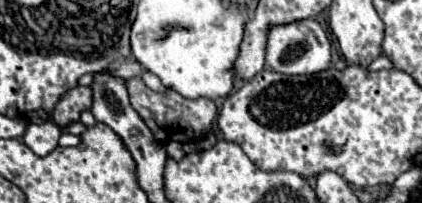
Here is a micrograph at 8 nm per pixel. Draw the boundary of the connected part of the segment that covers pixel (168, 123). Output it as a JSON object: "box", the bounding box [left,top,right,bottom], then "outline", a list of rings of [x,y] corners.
{"box":[127,77,217,143],"outline":[[[133,77],[127,81],[127,91],[129,99],[133,103],[133,109],[145,119],[145,125],[153,131],[153,139],[157,143],[167,143],[167,141],[179,141],[179,143],[191,143],[203,139],[207,133],[213,131],[213,123],[217,119],[217,107],[211,99],[185,99],[173,89],[167,89],[165,93],[157,93],[149,89],[141,77]]]}

